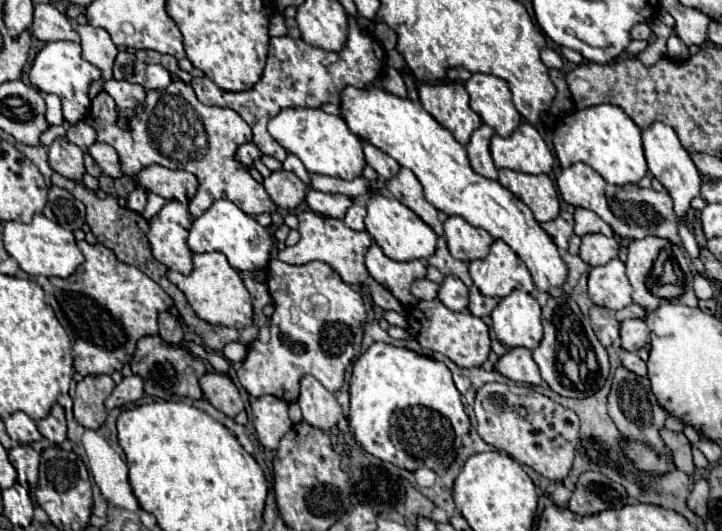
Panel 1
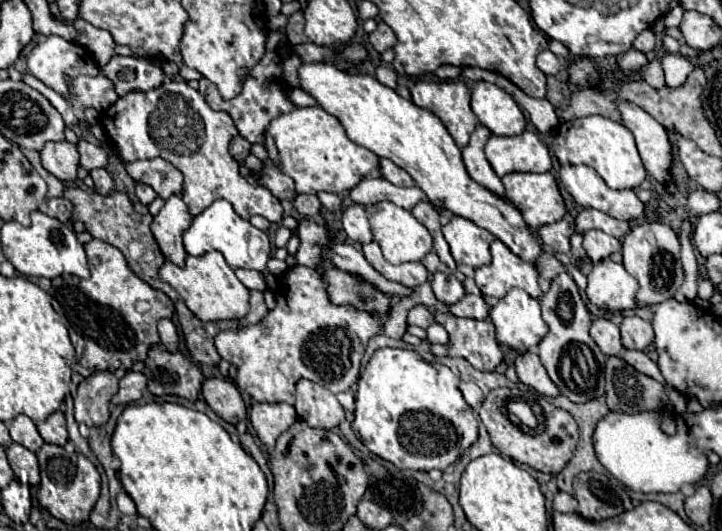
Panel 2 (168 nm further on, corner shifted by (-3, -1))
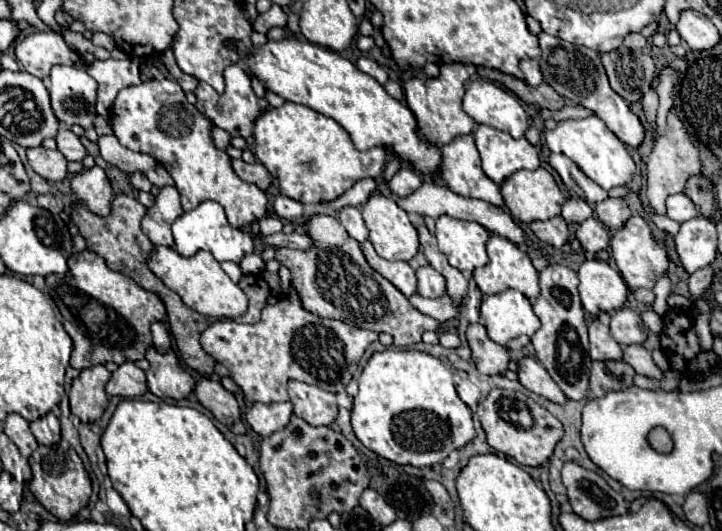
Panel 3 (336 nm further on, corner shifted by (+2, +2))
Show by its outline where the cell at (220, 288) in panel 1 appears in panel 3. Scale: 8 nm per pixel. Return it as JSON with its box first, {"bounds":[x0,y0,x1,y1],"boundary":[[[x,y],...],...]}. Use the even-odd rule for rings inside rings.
{"bounds":[147,247,247,319],"boundary":[[[155,247],[155,253],[147,259],[147,265],[169,289],[173,289],[183,299],[187,307],[195,309],[201,315],[233,319],[243,315],[247,309],[245,293],[227,277],[227,273],[221,269],[221,263],[215,261],[213,253],[209,251],[199,251],[191,257],[183,257],[175,249]]]}

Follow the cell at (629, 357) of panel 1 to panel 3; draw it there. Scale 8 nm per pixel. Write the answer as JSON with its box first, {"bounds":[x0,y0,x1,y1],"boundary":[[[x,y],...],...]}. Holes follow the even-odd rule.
{"bounds":[623,345,663,379],"boundary":[[[625,345],[623,359],[635,369],[635,373],[645,375],[649,379],[661,379],[663,371],[655,365],[651,353],[643,345]]]}

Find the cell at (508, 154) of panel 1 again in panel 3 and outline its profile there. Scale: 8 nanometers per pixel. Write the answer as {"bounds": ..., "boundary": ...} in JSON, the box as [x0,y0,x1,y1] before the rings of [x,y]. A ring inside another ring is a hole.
{"bounds":[473,125,541,185],"boundary":[[[479,125],[473,135],[481,153],[483,171],[497,185],[519,169],[537,169],[541,165],[539,151],[525,137],[515,139],[489,125]]]}

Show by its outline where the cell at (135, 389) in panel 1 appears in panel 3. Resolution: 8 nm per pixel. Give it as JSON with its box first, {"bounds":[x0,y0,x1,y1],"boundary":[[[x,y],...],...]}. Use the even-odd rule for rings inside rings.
{"bounds":[107,361,147,397],"boundary":[[[125,361],[119,365],[119,369],[111,375],[107,383],[107,395],[119,395],[119,397],[141,397],[147,391],[145,373],[135,367],[135,363]]]}

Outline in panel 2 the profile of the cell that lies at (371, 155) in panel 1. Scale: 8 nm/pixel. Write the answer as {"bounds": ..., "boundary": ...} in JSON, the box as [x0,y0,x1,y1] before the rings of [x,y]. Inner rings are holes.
{"bounds":[382,160,414,186],"boundary":[[[382,160],[382,176],[388,182],[396,184],[396,186],[414,186],[412,176],[408,172],[404,172],[400,166],[396,166],[394,162],[390,162],[390,160]]]}

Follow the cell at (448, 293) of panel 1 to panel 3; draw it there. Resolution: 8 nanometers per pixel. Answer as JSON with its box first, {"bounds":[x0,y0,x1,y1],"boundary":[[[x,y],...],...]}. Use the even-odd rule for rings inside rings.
{"bounds":[417,267,445,297],"boundary":[[[419,267],[417,269],[417,293],[423,297],[441,297],[445,295],[445,277],[437,273],[433,267]]]}

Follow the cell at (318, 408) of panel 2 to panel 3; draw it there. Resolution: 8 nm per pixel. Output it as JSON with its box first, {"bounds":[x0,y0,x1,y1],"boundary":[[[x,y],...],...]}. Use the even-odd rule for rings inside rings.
{"bounds":[289,381,337,425],"boundary":[[[289,381],[289,397],[293,413],[309,425],[331,425],[337,417],[337,399],[325,389],[301,381]]]}

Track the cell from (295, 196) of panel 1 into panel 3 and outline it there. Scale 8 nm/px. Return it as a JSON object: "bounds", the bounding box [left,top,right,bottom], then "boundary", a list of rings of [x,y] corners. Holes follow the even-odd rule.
{"bounds":[231,159,273,191],"boundary":[[[233,159],[231,165],[233,165],[233,171],[235,171],[243,181],[253,183],[253,185],[257,185],[257,187],[263,189],[263,191],[269,189],[273,177],[269,177],[269,171],[265,169],[265,165],[261,165],[261,163],[249,165],[249,163],[245,163],[243,159]]]}

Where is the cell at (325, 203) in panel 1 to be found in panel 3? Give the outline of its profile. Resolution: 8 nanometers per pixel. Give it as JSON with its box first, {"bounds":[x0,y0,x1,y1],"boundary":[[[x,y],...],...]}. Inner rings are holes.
{"bounds":[273,195,303,221],"boundary":[[[279,195],[273,203],[273,209],[279,217],[283,219],[289,219],[289,221],[297,221],[301,215],[303,215],[303,205],[299,201],[293,201],[291,197],[285,197],[285,195]]]}

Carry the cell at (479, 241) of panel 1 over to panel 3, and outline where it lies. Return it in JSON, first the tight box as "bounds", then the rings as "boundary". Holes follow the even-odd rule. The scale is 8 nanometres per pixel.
{"bounds":[435,215,489,271],"boundary":[[[441,215],[435,225],[435,237],[441,253],[459,271],[473,271],[489,261],[485,253],[489,233],[479,223]]]}

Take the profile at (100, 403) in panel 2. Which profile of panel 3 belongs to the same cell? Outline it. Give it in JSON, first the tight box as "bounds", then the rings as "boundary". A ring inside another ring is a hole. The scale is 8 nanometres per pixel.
{"bounds":[69,365,111,423],"boundary":[[[93,365],[83,369],[79,377],[73,379],[69,391],[71,413],[77,415],[83,423],[95,423],[101,419],[107,407],[105,385],[109,377],[111,373],[105,369],[105,365]]]}

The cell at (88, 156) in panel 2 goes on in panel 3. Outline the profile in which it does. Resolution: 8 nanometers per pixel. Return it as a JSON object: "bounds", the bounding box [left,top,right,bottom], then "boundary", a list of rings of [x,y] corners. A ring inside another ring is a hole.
{"bounds":[55,129,87,161],"boundary":[[[59,129],[55,141],[57,141],[57,149],[65,155],[67,161],[83,161],[87,157],[85,145],[71,129]]]}

